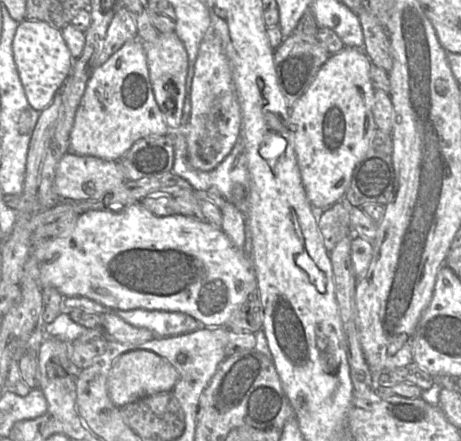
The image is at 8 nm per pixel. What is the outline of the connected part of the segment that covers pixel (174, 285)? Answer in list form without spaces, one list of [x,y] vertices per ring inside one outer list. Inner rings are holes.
[[[140,201],[128,204],[122,208],[91,210],[79,214],[72,227],[66,233],[62,233],[40,244],[35,250],[35,256],[39,264],[39,283],[41,287],[54,287],[64,298],[85,297],[113,310],[144,309],[181,312],[192,316],[205,328],[225,327],[230,317],[245,301],[248,294],[257,289],[256,273],[250,256],[244,250],[236,248],[220,228],[182,215],[157,216],[147,210]]]

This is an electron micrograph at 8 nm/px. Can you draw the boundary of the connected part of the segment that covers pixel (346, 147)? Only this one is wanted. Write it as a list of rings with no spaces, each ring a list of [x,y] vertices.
[[[344,47],[342,51],[336,54],[331,54],[329,56],[329,59],[320,68],[320,70],[318,71],[317,75],[315,76],[313,82],[311,83],[307,91],[297,100],[297,102],[291,108],[290,118],[289,118],[289,129],[294,133],[295,136],[294,148],[297,157],[297,163],[307,198],[316,211],[324,210],[344,199],[345,193],[350,186],[353,172],[357,167],[357,165],[362,161],[362,159],[368,152],[371,142],[374,138],[375,132],[378,129],[372,111],[375,88],[373,87],[370,78],[371,65],[372,62],[370,58],[360,48]]]

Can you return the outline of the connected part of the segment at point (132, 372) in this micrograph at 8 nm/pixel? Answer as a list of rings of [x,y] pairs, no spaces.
[[[133,350],[114,360],[107,378],[106,390],[111,402],[121,408],[144,396],[171,391],[178,379],[178,372],[166,359],[151,351]]]

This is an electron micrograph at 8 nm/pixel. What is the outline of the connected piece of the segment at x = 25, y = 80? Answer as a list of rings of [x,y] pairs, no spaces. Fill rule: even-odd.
[[[24,19],[12,43],[14,61],[29,104],[37,111],[47,108],[68,79],[74,60],[61,29],[40,20]]]

